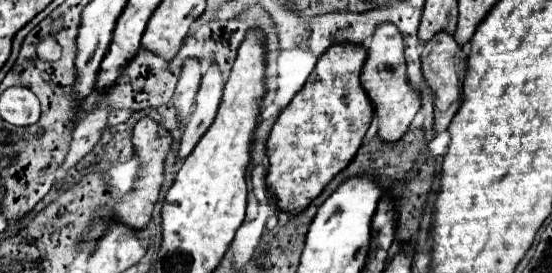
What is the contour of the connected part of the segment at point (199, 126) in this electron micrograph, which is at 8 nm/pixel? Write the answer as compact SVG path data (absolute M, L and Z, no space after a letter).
M211 61L203 73L203 81L195 101L195 111L189 117L187 127L183 131L177 157L187 157L197 145L197 141L203 137L203 133L211 127L221 103L223 85L225 85L225 73L219 69L215 61Z

